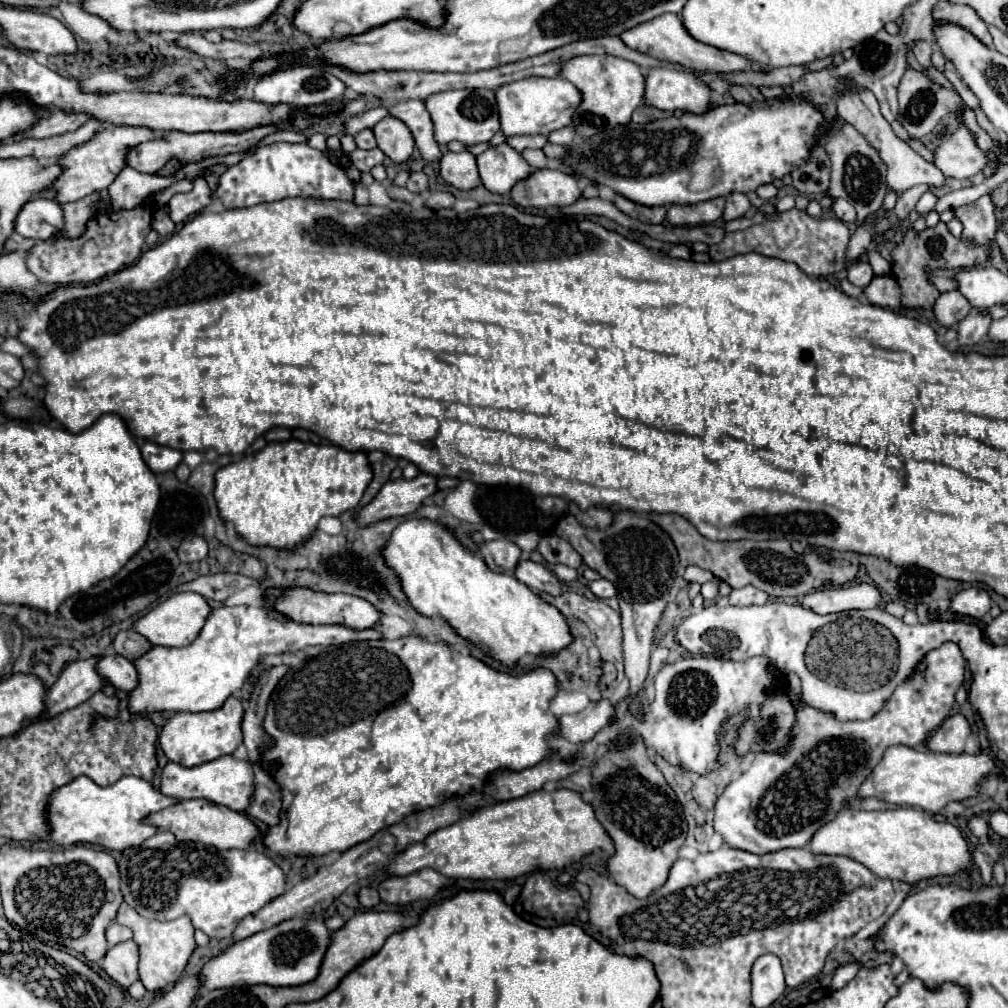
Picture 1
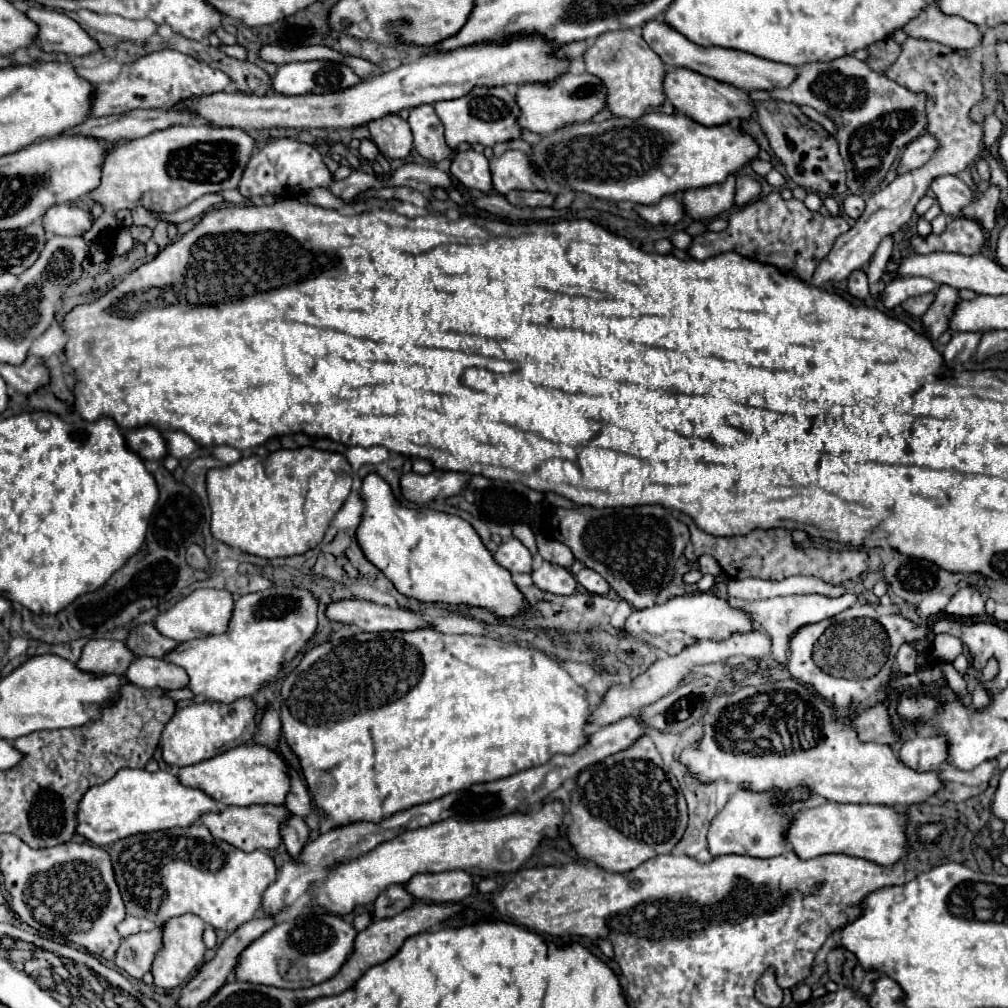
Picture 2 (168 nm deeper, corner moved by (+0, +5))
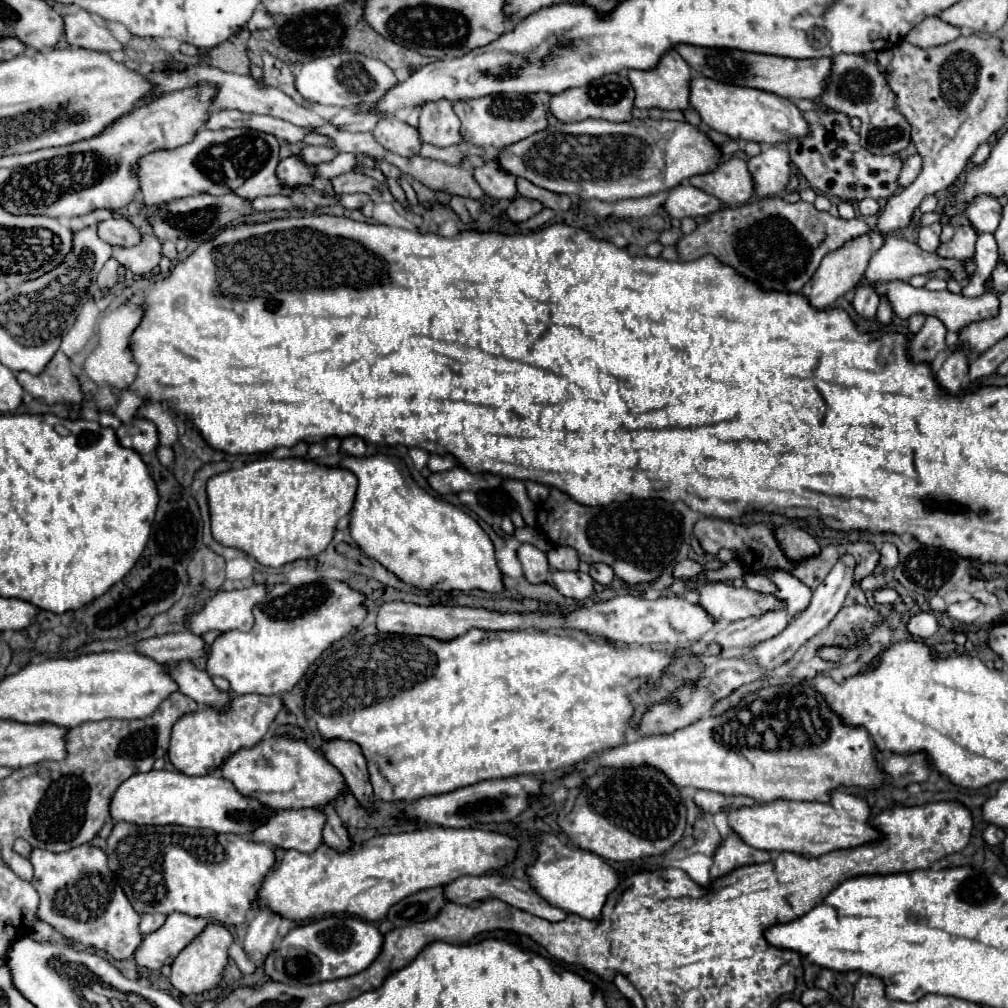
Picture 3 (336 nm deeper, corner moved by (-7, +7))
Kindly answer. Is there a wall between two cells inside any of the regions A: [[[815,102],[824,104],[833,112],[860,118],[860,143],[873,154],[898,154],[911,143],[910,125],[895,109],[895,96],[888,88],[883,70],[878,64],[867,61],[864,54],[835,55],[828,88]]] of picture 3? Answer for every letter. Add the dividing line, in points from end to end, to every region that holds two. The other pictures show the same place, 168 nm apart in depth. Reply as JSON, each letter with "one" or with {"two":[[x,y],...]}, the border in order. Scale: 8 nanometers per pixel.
{"A":"one"}

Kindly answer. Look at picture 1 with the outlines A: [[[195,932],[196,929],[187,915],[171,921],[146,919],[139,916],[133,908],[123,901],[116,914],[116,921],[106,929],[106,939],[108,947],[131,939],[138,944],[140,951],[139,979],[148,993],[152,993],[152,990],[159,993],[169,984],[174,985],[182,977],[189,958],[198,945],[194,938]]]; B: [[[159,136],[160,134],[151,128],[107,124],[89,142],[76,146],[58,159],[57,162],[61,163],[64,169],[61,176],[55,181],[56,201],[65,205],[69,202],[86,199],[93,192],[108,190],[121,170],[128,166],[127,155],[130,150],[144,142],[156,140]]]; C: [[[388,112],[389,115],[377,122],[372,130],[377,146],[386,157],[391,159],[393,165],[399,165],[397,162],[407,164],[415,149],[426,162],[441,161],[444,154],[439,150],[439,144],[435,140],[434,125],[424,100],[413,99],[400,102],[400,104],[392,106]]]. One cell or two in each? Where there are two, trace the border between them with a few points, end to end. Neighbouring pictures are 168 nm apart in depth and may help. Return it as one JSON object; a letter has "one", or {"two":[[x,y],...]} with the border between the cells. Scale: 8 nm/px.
{"A":{"two":[[115,921],[126,925],[132,931],[132,939]]},"B":"one","C":{"two":[[389,115],[397,117],[403,122],[412,135],[416,148]]}}

